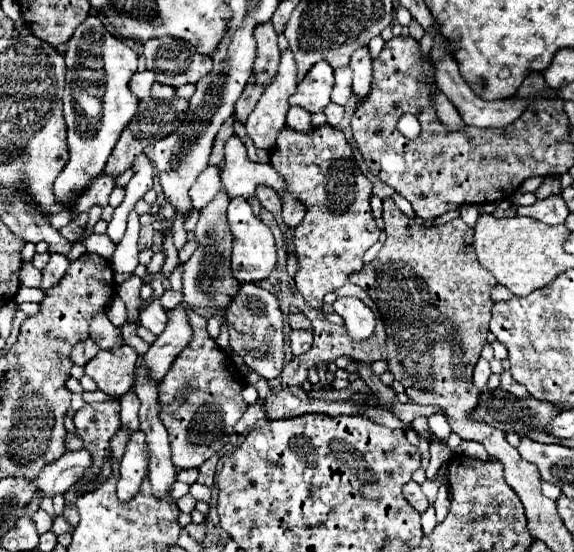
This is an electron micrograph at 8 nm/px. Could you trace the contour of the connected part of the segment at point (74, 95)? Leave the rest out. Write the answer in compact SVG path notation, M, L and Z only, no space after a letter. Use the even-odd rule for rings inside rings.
M88 16L66 42L66 86L64 118L68 126L70 160L54 182L58 200L66 200L76 190L86 190L92 176L102 174L106 160L122 130L138 114L138 98L130 92L130 78L138 70L138 54L122 40L114 38L98 16Z

